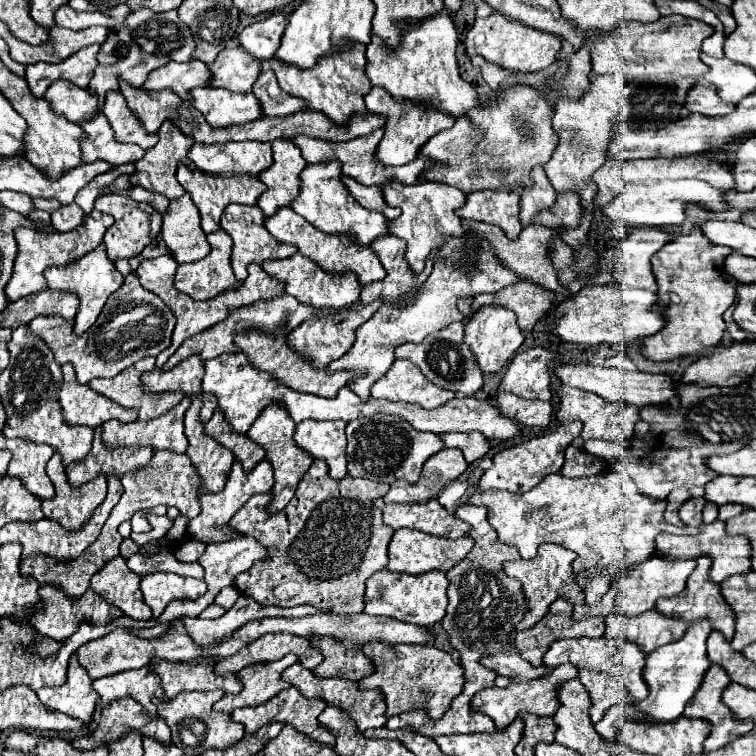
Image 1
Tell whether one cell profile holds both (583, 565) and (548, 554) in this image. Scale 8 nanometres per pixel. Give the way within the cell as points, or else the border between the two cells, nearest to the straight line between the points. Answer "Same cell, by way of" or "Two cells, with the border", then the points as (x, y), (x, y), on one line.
Two cells, with the border (530, 559), (536, 557), (538, 548), (545, 543), (561, 545), (565, 549), (574, 551), (577, 554), (577, 558), (572, 564), (572, 576), (576, 584)

